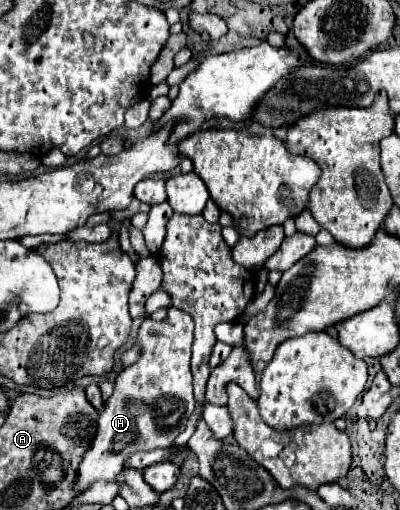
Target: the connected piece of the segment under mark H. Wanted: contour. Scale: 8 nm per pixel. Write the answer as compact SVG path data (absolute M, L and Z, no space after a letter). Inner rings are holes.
M174 307L168 309L168 317L162 321L154 321L150 317L142 321L134 339L134 347L140 349L140 361L118 373L114 393L98 413L96 435L78 465L74 481L74 489L78 493L88 491L98 481L114 481L132 453L158 449L160 443L156 441L156 433L178 431L180 435L186 429L194 411L190 371L192 331L192 317Z

